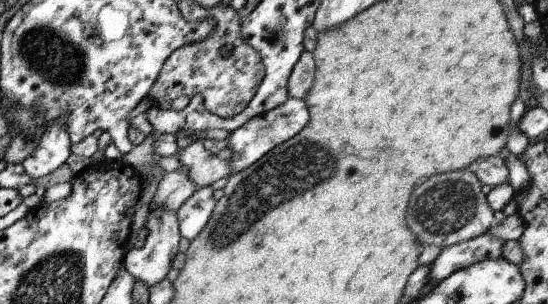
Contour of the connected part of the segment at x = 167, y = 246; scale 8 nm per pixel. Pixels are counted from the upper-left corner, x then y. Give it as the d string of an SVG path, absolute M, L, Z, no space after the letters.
M166 208L150 210L144 228L148 230L144 246L139 250L130 250L127 257L124 258L124 265L126 271L130 272L136 280L140 280L150 287L155 283L162 282L170 271L172 260L178 252L181 235L178 230L176 212Z

